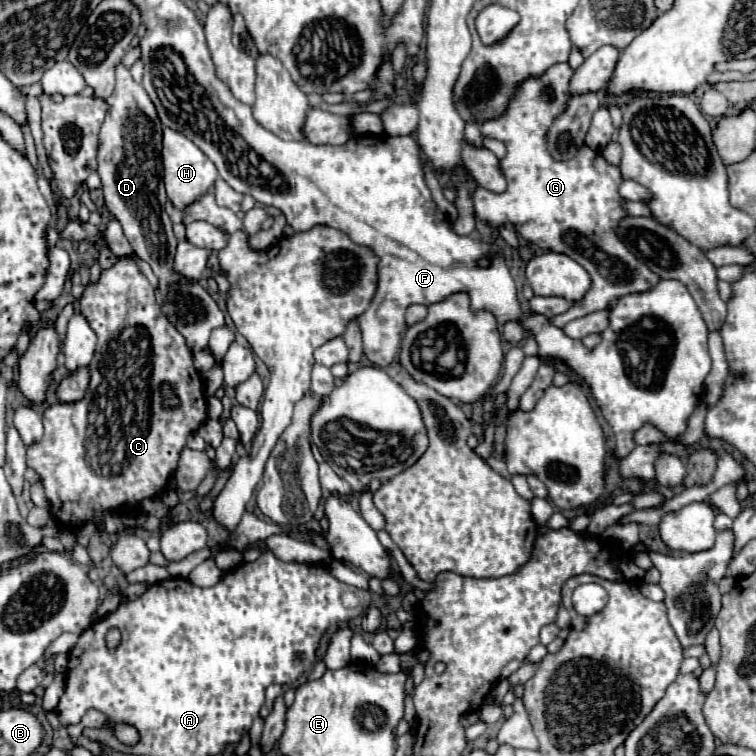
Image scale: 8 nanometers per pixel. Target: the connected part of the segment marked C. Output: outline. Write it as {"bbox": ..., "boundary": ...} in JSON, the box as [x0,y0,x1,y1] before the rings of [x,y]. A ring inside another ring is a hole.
{"bbox":[28,258,206,532],"boundary":[[[122,258],[110,270],[102,270],[98,284],[90,284],[84,290],[80,312],[98,336],[96,354],[90,362],[90,388],[80,402],[48,406],[44,412],[44,438],[28,448],[28,466],[40,474],[50,512],[64,524],[60,528],[70,532],[88,524],[96,512],[128,512],[144,498],[160,496],[178,466],[186,438],[206,420],[202,374],[194,368],[192,352],[184,336],[170,324],[166,314],[162,314],[154,298],[154,288],[134,260]],[[164,380],[170,382],[180,396],[180,408],[176,410],[168,410],[160,404],[158,386]]]}

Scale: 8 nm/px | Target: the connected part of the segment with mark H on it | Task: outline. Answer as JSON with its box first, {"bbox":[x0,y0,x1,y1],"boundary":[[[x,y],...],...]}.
{"bbox":[162,128,218,210],"boundary":[[[164,128],[164,148],[162,148],[162,162],[164,162],[164,184],[168,200],[178,208],[184,210],[188,204],[196,202],[204,192],[208,192],[214,186],[214,180],[218,176],[216,166],[206,158],[206,154],[190,142],[184,134]]]}

